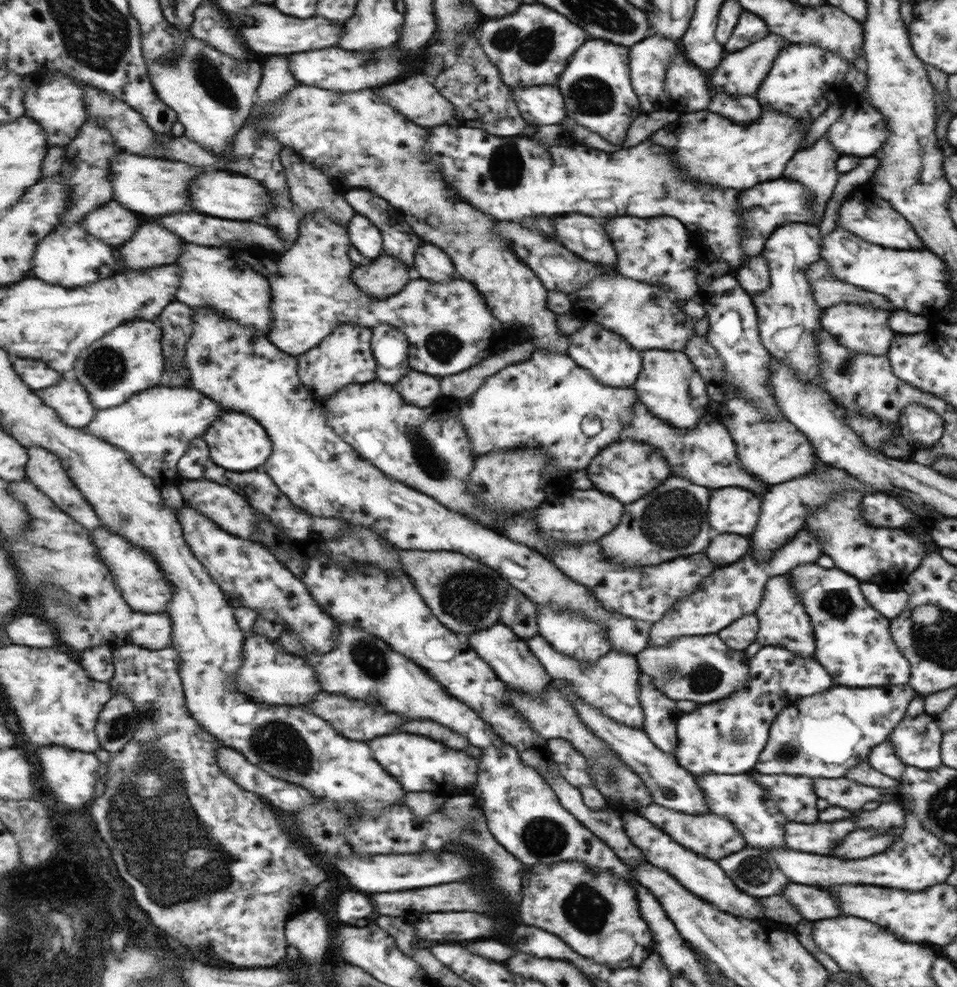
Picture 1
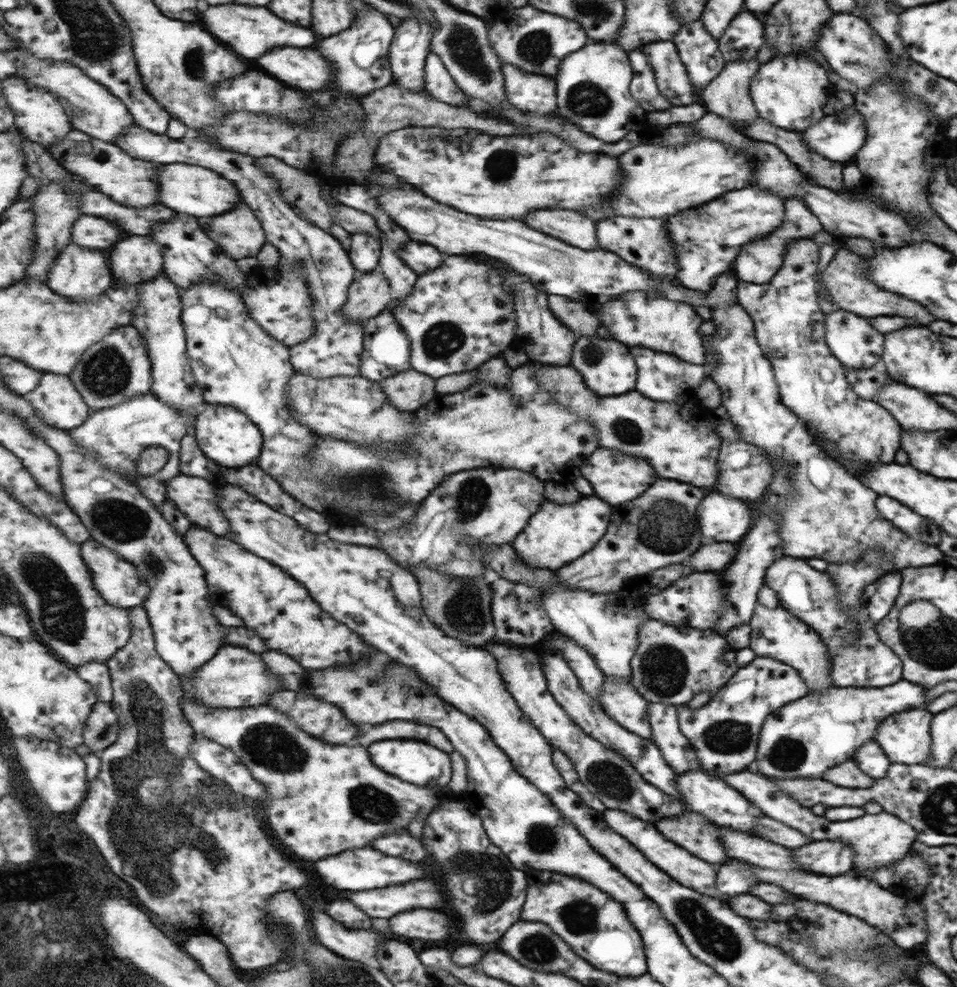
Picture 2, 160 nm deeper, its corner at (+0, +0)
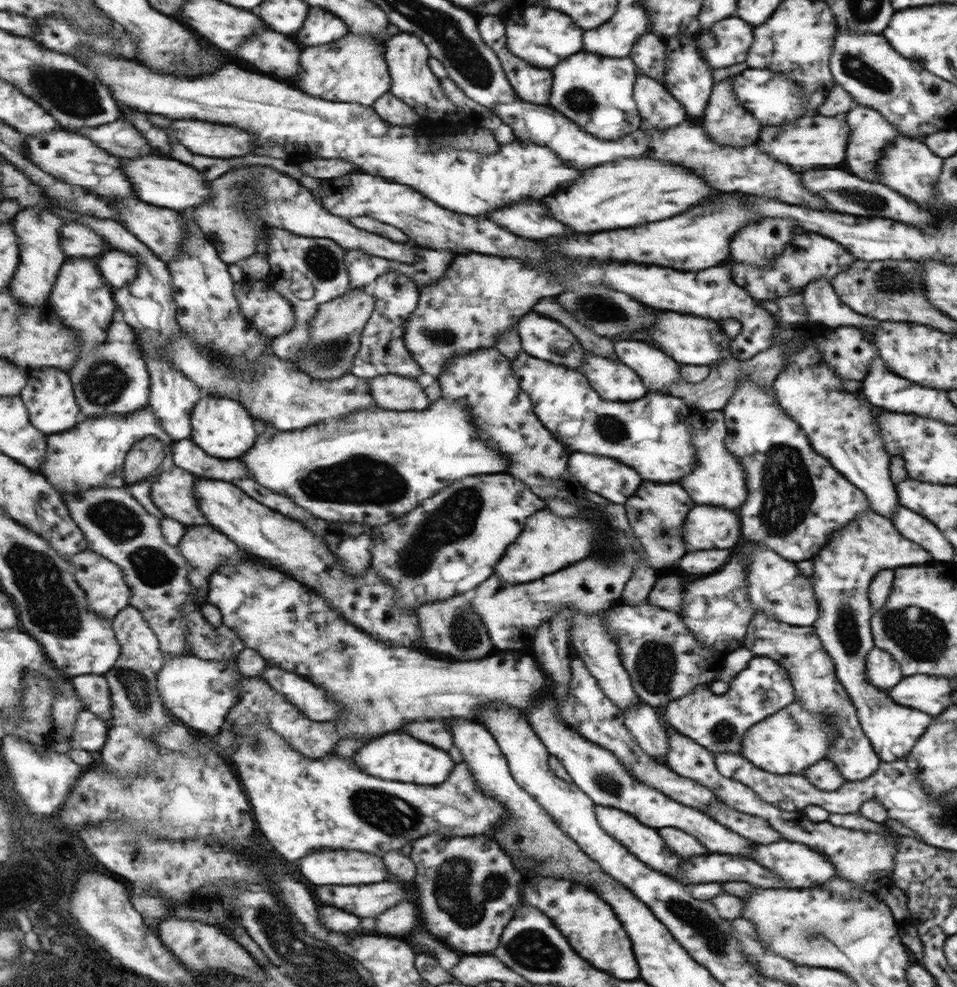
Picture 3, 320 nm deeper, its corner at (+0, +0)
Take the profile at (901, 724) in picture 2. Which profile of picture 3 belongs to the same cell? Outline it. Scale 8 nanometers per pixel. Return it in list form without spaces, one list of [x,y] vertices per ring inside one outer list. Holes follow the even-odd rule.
[[[871,511],[855,515],[847,526],[841,527],[839,532],[835,531],[827,542],[810,559],[813,572],[809,577],[818,605],[818,618],[811,628],[817,633],[822,648],[833,658],[834,672],[857,709],[858,723],[879,760],[903,760],[934,717],[895,704],[886,689],[872,685],[867,678],[866,659],[875,647],[870,628],[873,611],[870,608],[869,586],[870,580],[883,569],[932,563],[932,556],[923,547],[907,540],[891,520]]]

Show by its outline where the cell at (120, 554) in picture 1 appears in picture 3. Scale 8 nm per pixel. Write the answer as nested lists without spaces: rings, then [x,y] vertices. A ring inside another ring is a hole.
[[[90,549],[72,555],[70,562],[76,567],[76,580],[79,586],[87,593],[87,599],[90,601],[90,610],[96,612],[103,618],[115,618],[119,611],[130,605],[131,589],[124,576],[124,572],[114,561],[98,552]]]

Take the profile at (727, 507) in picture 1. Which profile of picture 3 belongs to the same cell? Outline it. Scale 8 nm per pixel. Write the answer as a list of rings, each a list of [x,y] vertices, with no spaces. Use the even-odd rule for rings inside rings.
[[[699,504],[689,512],[687,524],[683,524],[687,550],[735,549],[733,544],[739,540],[737,510]]]

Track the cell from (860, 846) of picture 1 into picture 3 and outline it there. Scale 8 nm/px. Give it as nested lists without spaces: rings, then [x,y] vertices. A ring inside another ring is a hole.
[[[777,842],[754,848],[750,852],[753,862],[779,876],[786,888],[809,888],[825,882],[835,872],[823,854],[811,852],[801,844]]]

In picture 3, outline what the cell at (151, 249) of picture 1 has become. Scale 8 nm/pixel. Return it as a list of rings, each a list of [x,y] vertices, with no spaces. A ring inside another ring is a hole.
[[[109,250],[109,256],[105,254],[99,260],[99,270],[101,270],[105,281],[113,290],[128,287],[139,276],[139,259],[131,256],[127,252],[115,252]]]

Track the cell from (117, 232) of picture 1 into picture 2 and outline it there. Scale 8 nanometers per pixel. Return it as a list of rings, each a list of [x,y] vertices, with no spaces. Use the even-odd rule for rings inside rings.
[[[81,215],[74,224],[72,242],[93,250],[105,250],[116,245],[125,234],[125,230],[115,222],[109,222],[97,216]]]

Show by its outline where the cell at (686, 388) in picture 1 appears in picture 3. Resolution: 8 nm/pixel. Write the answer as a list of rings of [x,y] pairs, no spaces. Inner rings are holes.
[[[618,340],[613,342],[616,358],[634,369],[643,380],[647,392],[666,394],[666,388],[682,379],[679,364],[642,341]]]

